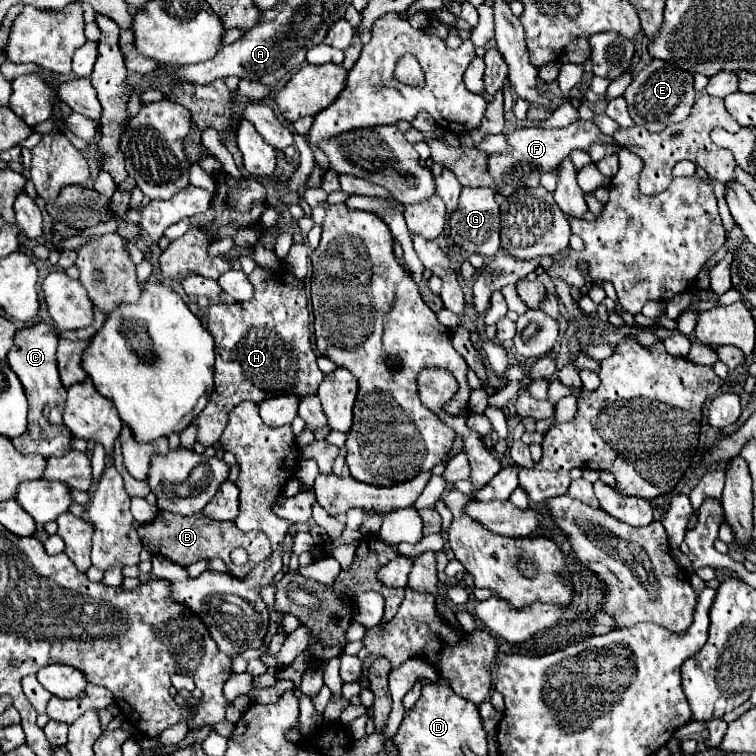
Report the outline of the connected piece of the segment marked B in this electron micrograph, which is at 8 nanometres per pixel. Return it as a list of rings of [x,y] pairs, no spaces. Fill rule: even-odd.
[[[158,511],[154,521],[138,527],[138,535],[144,543],[144,549],[148,549],[152,555],[162,555],[162,557],[166,557],[182,567],[188,567],[200,559],[220,557],[230,567],[232,575],[236,575],[236,577],[246,577],[246,573],[252,569],[252,565],[264,561],[272,553],[270,541],[264,533],[260,533],[260,531],[244,533],[232,521],[212,521],[212,519],[204,517],[202,513],[194,513],[194,515],[184,517],[184,515],[176,515],[176,513],[168,513],[168,511]],[[236,547],[242,547],[248,551],[246,565],[232,563],[230,553]]]

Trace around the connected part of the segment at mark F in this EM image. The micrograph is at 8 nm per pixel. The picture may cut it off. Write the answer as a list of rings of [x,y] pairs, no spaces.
[[[578,119],[576,123],[572,123],[570,127],[564,127],[564,129],[540,129],[540,127],[516,129],[506,135],[506,141],[508,141],[506,153],[490,155],[490,159],[488,159],[488,173],[492,173],[496,185],[500,187],[496,191],[498,197],[508,197],[510,193],[514,193],[516,189],[522,189],[522,187],[536,189],[540,185],[540,175],[546,171],[552,171],[574,149],[588,151],[588,147],[596,141],[614,143],[612,137],[600,133],[600,129],[594,123],[582,121],[582,119]]]

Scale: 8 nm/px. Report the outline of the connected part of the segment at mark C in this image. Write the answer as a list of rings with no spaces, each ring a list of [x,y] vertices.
[[[40,321],[32,327],[18,329],[14,337],[14,345],[8,353],[8,365],[16,373],[16,377],[20,377],[20,383],[28,399],[28,429],[20,437],[12,439],[14,447],[24,455],[38,454],[44,458],[60,457],[70,451],[72,433],[62,421],[66,389],[60,383],[60,373],[56,365],[56,345],[58,345],[58,337],[54,327],[50,323]]]

